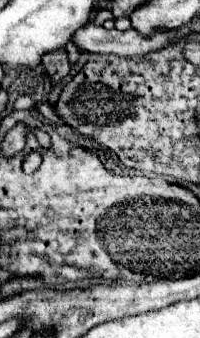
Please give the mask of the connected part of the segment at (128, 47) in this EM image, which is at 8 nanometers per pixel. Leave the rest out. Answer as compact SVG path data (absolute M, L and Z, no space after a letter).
M92 23L84 25L82 29L78 29L72 35L72 41L82 51L106 53L106 55L114 53L114 55L120 55L120 57L146 55L150 51L162 49L170 43L180 41L180 39L182 37L176 31L162 31L162 33L156 33L154 37L150 37L150 39L144 39L134 29L128 29L124 33L116 31L116 29L106 31L104 27L96 27Z

